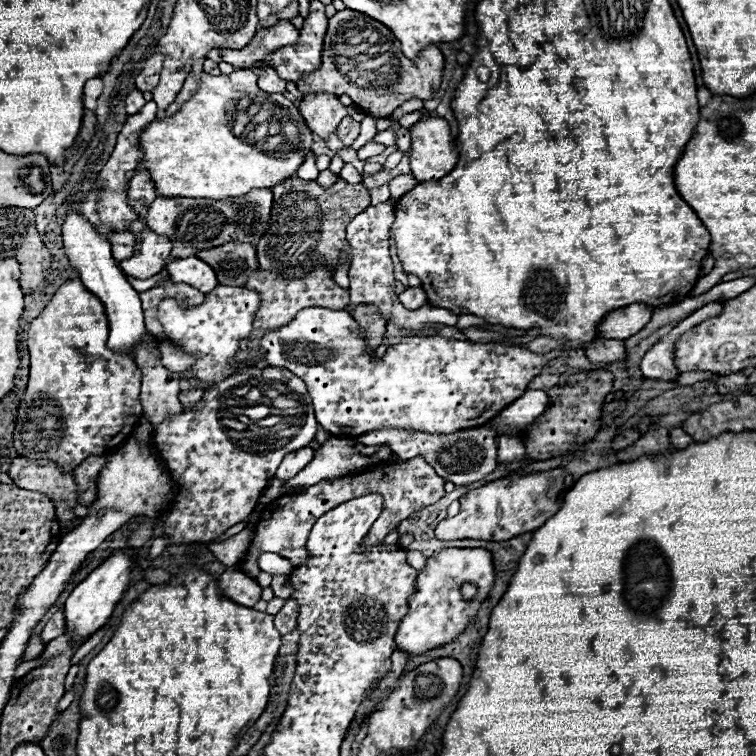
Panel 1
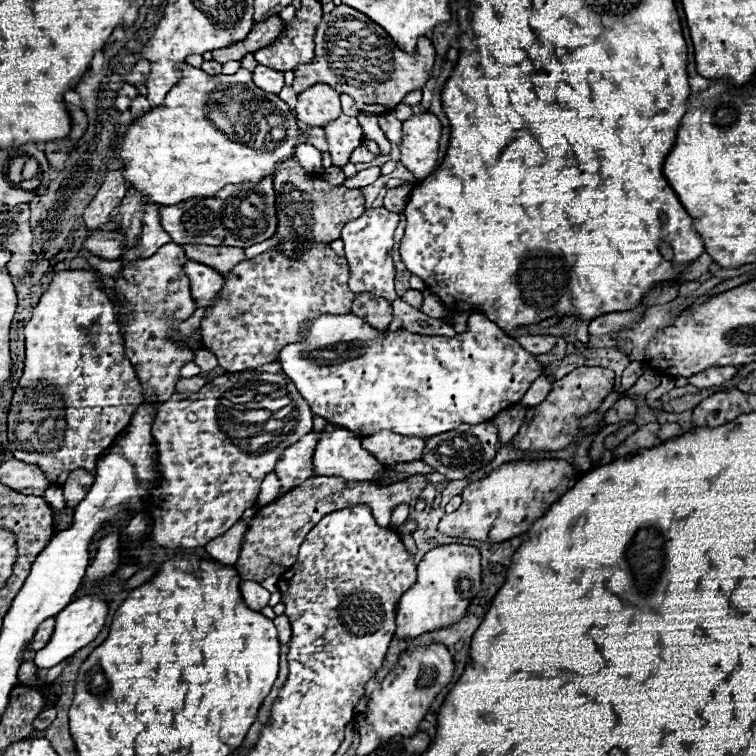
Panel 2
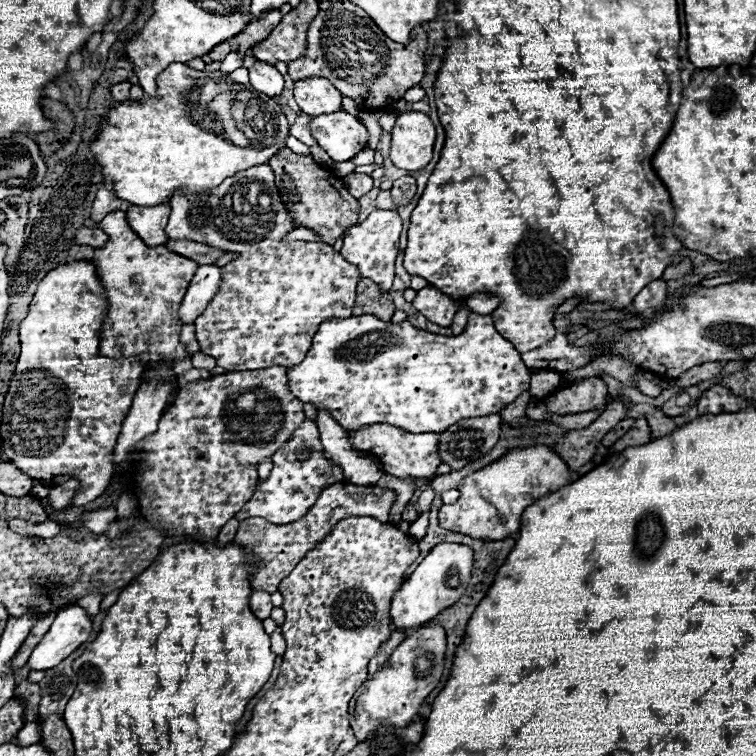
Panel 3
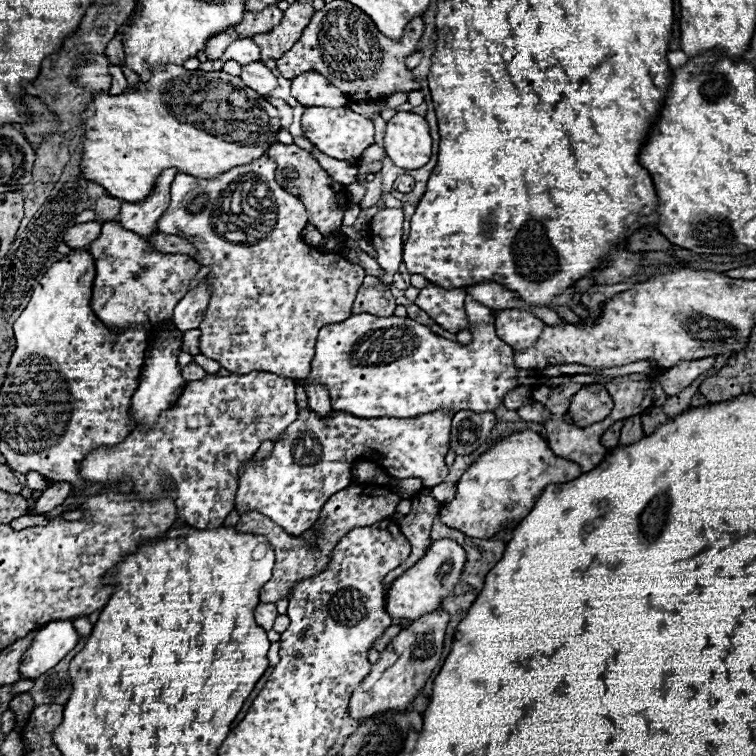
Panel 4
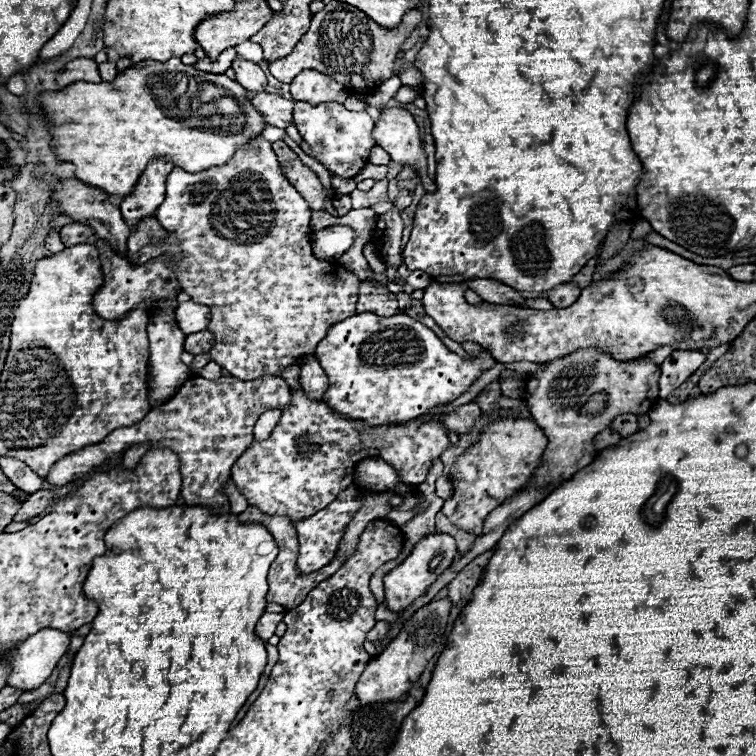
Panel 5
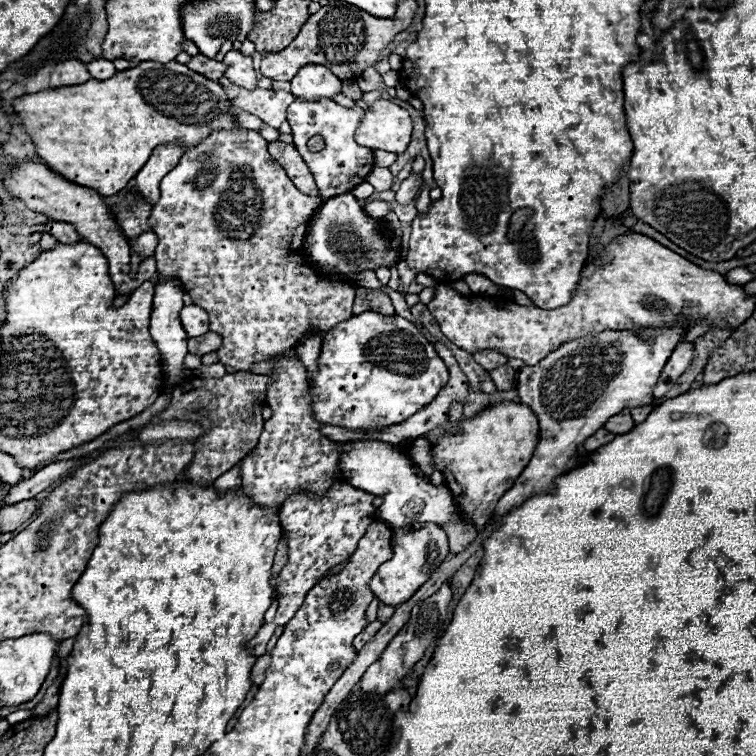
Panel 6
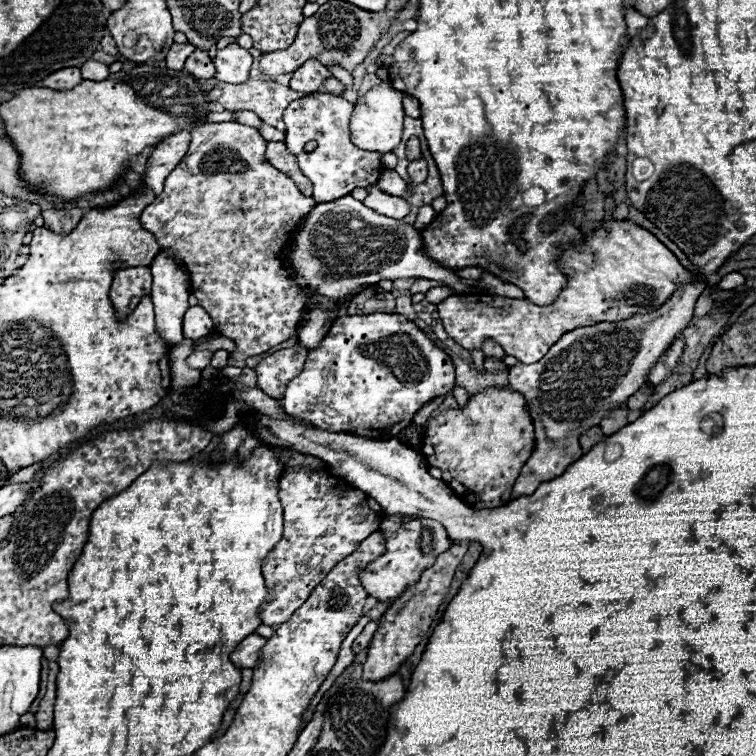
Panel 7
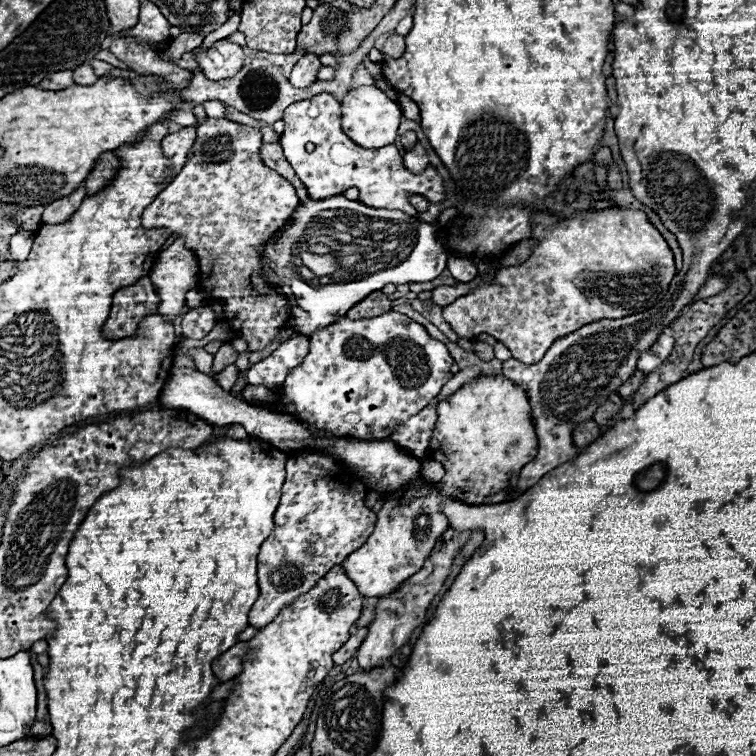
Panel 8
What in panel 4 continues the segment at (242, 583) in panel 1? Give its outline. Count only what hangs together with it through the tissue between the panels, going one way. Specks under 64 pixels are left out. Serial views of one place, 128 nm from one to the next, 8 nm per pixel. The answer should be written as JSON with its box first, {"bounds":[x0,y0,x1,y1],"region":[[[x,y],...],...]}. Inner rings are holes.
{"bounds":[254,606,278,630],"region":[[[256,606],[256,610],[254,610],[254,618],[256,618],[256,622],[258,622],[264,630],[270,630],[270,628],[272,628],[276,616],[278,616],[278,612],[276,612],[274,606]]]}

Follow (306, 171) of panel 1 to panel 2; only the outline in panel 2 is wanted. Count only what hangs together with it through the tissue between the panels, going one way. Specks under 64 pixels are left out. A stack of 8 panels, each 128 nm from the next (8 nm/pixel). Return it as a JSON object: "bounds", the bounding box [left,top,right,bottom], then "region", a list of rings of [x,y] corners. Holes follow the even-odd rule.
{"bounds":[296,144,322,176],"region":[[[298,144],[296,146],[296,158],[308,174],[320,176],[320,172],[322,172],[322,152],[318,148],[314,148],[312,144]]]}

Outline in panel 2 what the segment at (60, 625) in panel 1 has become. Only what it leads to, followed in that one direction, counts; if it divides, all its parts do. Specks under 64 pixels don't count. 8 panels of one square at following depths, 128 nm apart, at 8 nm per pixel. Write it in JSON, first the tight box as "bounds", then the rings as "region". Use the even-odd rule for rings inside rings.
{"bounds":[30,618,56,650],"region":[[[48,618],[48,620],[44,620],[44,624],[40,624],[40,628],[36,630],[34,640],[32,640],[32,644],[30,644],[32,650],[40,650],[40,648],[44,648],[44,646],[50,642],[50,638],[52,638],[52,634],[54,634],[54,624],[56,624],[54,618]]]}

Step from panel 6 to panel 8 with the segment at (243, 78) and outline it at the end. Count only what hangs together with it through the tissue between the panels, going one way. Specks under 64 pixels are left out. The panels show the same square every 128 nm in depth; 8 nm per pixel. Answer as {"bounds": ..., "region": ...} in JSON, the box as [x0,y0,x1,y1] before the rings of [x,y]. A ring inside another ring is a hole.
{"bounds":[196,40,244,80],"region":[[[218,40],[206,52],[198,52],[196,60],[200,62],[202,72],[210,80],[226,80],[240,72],[244,66],[244,52],[242,46],[232,44],[228,40]]]}

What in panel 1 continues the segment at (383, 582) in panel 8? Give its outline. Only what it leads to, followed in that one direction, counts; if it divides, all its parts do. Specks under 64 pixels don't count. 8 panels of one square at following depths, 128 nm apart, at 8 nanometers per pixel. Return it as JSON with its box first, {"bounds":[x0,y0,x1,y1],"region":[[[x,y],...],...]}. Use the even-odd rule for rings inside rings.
{"bounds":[396,548,496,656],"region":[[[448,548],[438,556],[428,558],[426,568],[418,572],[416,596],[408,600],[408,614],[398,626],[396,648],[416,656],[454,642],[476,618],[482,602],[494,586],[494,580],[496,570],[492,554],[484,548]],[[466,586],[474,592],[468,594]]]}

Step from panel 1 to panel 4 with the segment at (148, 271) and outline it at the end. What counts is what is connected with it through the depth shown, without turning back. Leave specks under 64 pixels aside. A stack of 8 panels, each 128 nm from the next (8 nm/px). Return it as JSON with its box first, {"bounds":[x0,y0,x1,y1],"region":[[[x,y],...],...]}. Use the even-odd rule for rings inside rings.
{"bounds":[118,168,176,238],"region":[[[168,168],[168,172],[164,172],[164,176],[160,176],[160,180],[156,182],[156,188],[152,190],[152,196],[148,200],[122,202],[118,222],[126,230],[130,230],[142,238],[152,238],[158,232],[158,220],[168,210],[170,182],[174,180],[174,176],[176,176],[176,172],[172,172],[172,168]]]}

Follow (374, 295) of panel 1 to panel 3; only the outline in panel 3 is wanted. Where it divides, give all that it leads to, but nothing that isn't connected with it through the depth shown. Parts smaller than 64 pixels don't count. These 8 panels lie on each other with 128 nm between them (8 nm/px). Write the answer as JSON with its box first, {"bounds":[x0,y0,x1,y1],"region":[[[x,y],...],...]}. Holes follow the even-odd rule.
{"bounds":[340,210,402,292],"region":[[[374,210],[364,222],[348,228],[340,254],[350,264],[358,266],[360,278],[370,278],[380,286],[382,292],[390,292],[394,280],[394,262],[398,256],[400,232],[402,232],[402,220],[396,210]]]}

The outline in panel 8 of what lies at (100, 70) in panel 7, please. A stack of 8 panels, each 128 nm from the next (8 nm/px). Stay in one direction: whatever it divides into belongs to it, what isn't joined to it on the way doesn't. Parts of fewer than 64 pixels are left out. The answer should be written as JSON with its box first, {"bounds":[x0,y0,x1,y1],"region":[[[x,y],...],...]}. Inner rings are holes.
{"bounds":[74,64,100,84],"region":[[[82,64],[80,68],[74,70],[74,82],[76,84],[94,84],[94,82],[98,82],[98,78],[100,76],[94,74],[94,68],[90,64]]]}

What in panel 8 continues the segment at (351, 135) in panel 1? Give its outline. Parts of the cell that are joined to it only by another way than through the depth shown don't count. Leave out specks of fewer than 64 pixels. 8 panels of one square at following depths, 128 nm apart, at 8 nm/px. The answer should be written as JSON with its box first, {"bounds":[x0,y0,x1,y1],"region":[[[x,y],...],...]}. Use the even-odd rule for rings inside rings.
{"bounds":[280,94,444,216],"region":[[[318,94],[308,100],[290,104],[284,110],[286,128],[282,132],[280,144],[284,156],[296,170],[296,176],[306,184],[312,200],[324,200],[346,192],[356,186],[360,190],[360,202],[372,208],[400,210],[408,216],[416,216],[416,210],[408,202],[408,194],[424,194],[430,202],[440,202],[444,198],[442,178],[432,166],[424,174],[412,174],[404,168],[402,156],[394,144],[384,148],[360,148],[342,132],[342,104],[330,94]],[[306,144],[316,144],[314,152],[306,152]]]}

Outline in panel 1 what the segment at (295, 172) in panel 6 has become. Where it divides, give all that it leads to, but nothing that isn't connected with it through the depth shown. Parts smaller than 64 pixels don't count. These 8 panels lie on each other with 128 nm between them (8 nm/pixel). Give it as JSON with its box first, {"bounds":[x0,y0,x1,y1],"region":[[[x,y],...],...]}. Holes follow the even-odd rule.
{"bounds":[256,178,370,278],"region":[[[288,178],[272,192],[274,204],[270,226],[256,244],[262,270],[276,272],[284,278],[304,278],[316,266],[326,266],[334,272],[340,266],[340,258],[350,262],[352,248],[346,242],[346,226],[352,216],[370,206],[368,188],[362,184],[348,184],[342,178],[338,178],[338,182],[330,188],[322,188],[316,182],[306,182],[300,178]]]}

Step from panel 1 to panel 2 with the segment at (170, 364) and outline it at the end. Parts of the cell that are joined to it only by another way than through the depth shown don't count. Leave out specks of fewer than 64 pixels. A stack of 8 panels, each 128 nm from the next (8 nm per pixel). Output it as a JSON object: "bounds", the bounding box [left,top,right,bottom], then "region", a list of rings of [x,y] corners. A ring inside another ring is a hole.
{"bounds":[194,350,218,370],"region":[[[194,350],[194,364],[198,364],[202,370],[212,370],[212,368],[216,368],[218,366],[218,362],[216,362],[216,356],[210,352],[210,350]]]}

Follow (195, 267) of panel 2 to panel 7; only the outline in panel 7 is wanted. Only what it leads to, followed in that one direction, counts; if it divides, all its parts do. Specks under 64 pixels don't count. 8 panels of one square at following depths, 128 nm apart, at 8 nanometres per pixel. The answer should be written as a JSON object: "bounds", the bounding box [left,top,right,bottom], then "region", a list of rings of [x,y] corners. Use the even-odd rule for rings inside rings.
{"bounds":[184,306,214,340],"region":[[[190,306],[188,312],[184,314],[184,338],[190,340],[204,338],[212,332],[212,326],[214,322],[202,306]]]}

